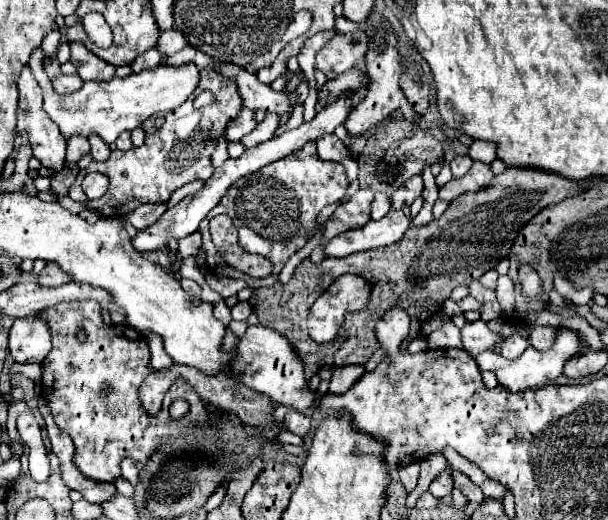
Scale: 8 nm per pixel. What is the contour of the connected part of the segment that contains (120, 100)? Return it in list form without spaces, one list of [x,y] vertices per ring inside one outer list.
[[[37,48],[35,54],[31,54],[29,66],[31,66],[31,72],[35,74],[35,80],[39,82],[41,90],[45,94],[43,110],[59,126],[61,134],[65,138],[69,138],[73,134],[81,134],[81,136],[99,134],[107,144],[113,144],[121,132],[135,130],[149,116],[181,106],[199,84],[199,68],[193,62],[181,64],[179,68],[159,64],[157,68],[143,70],[139,74],[131,74],[131,76],[121,78],[121,80],[113,78],[109,82],[85,82],[83,88],[77,90],[75,94],[59,96],[59,94],[55,94],[51,80],[45,74],[41,48]]]

